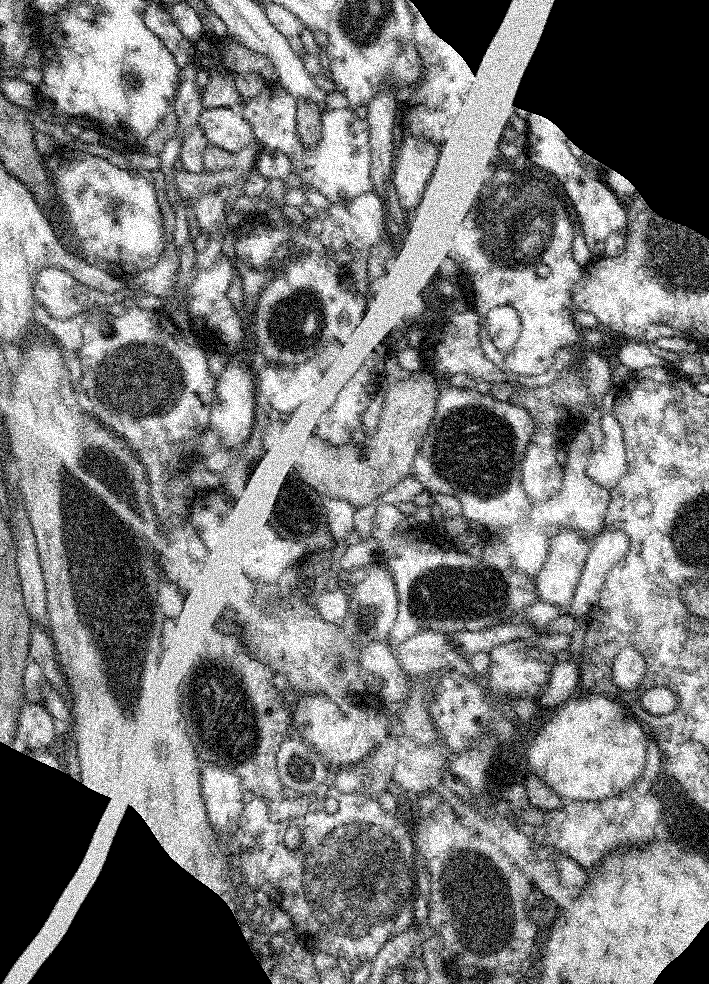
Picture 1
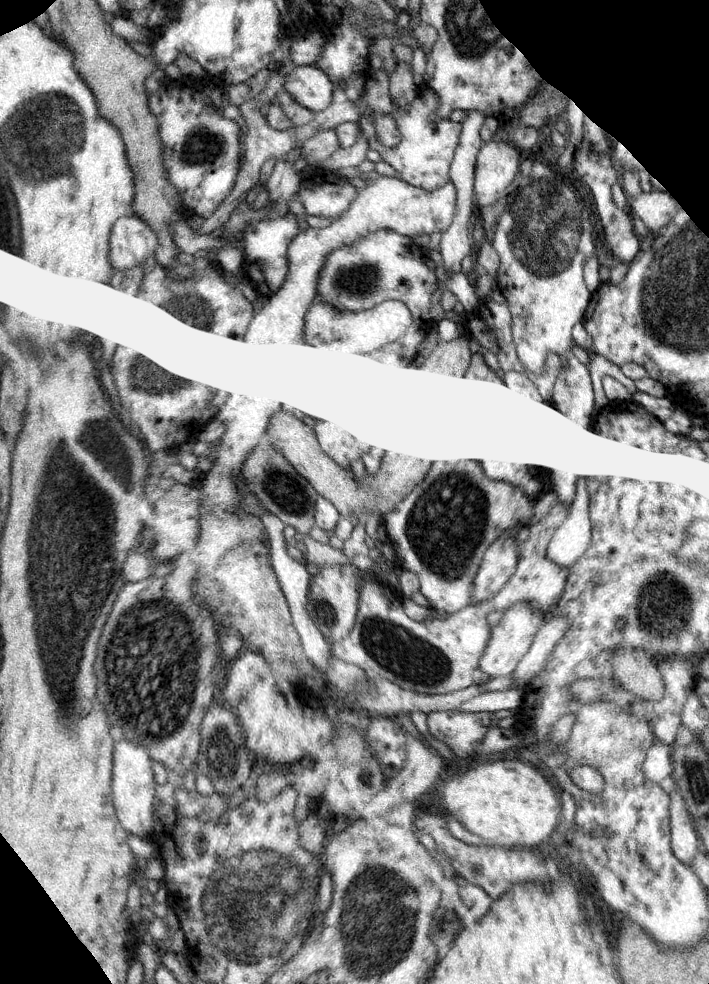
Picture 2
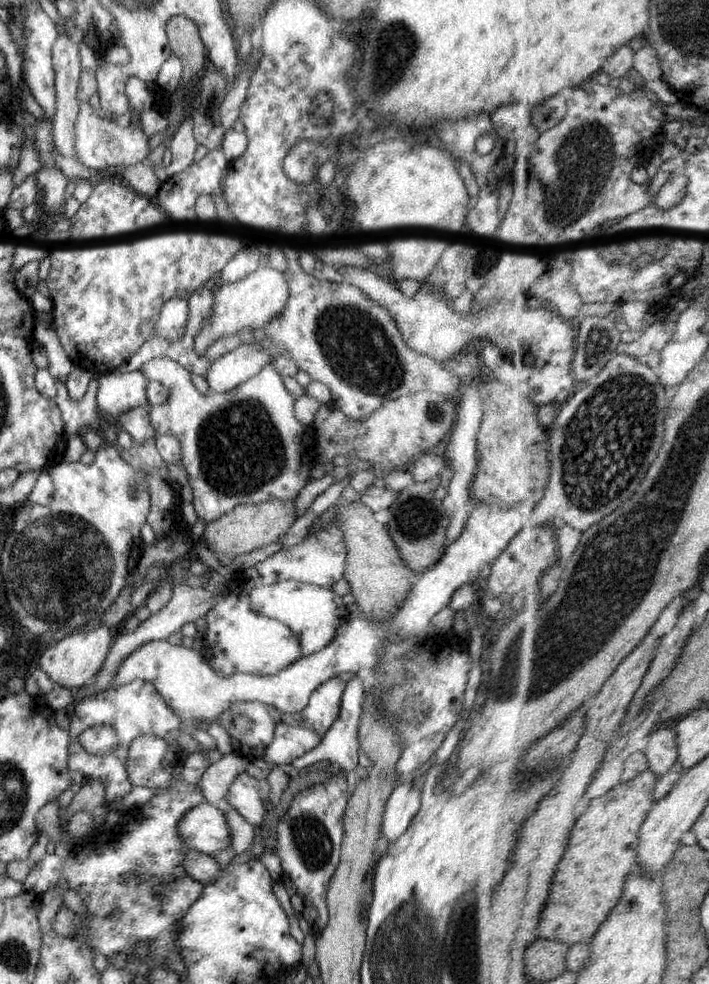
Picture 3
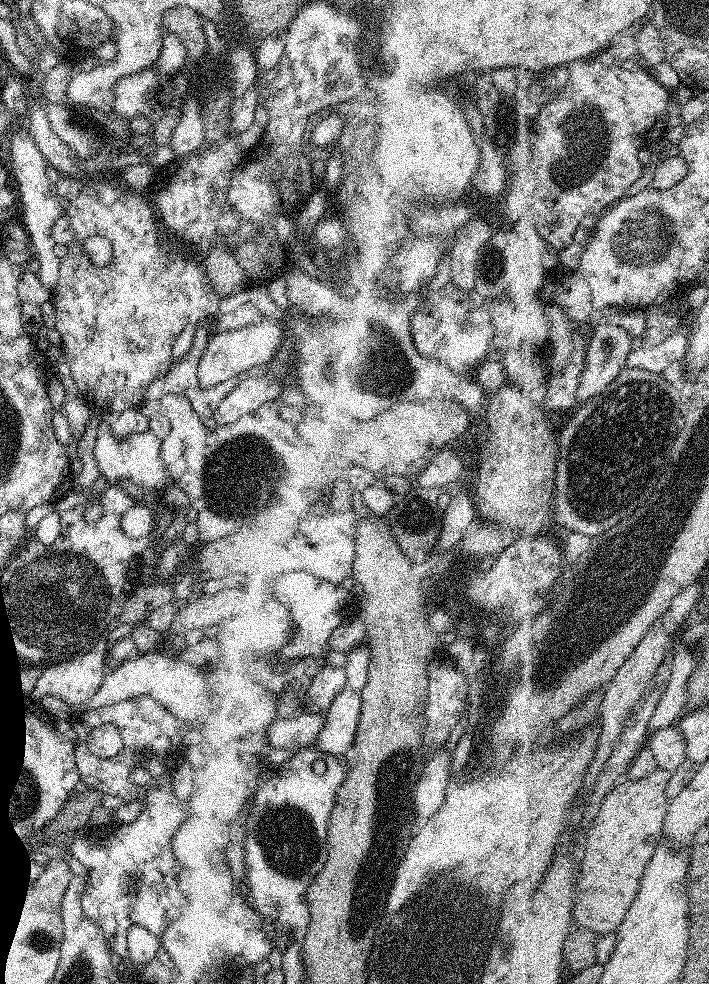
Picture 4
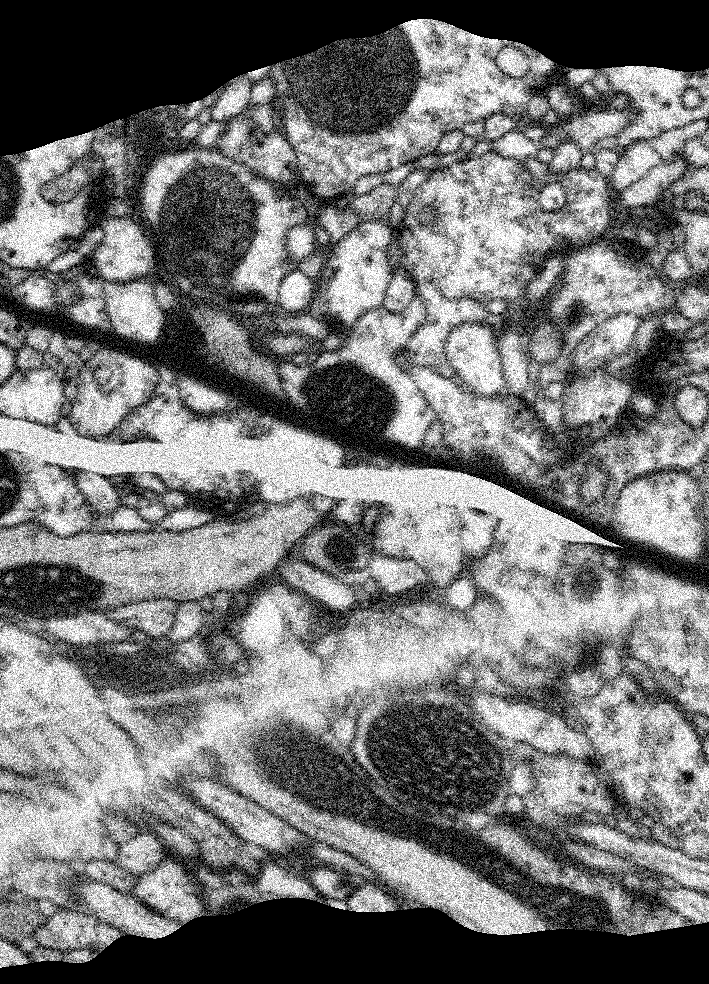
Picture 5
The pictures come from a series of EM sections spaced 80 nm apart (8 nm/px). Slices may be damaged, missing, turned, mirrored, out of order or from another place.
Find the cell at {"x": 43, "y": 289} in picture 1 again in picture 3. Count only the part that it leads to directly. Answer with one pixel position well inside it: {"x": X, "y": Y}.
{"x": 404, "y": 803}

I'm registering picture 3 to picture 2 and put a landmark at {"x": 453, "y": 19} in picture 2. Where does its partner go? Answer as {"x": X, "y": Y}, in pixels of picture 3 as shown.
{"x": 8, "y": 814}

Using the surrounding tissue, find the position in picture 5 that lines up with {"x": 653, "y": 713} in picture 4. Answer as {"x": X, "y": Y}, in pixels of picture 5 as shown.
{"x": 175, "y": 829}

